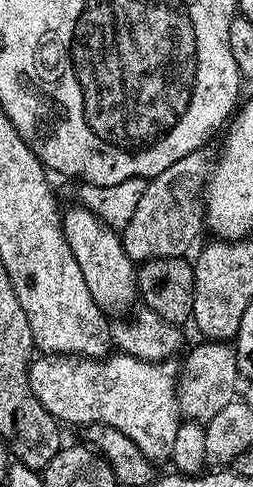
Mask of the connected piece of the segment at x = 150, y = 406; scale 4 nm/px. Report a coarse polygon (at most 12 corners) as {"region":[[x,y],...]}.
{"region":[[43,354],[59,424],[120,429],[155,465],[180,422],[178,363]]}

